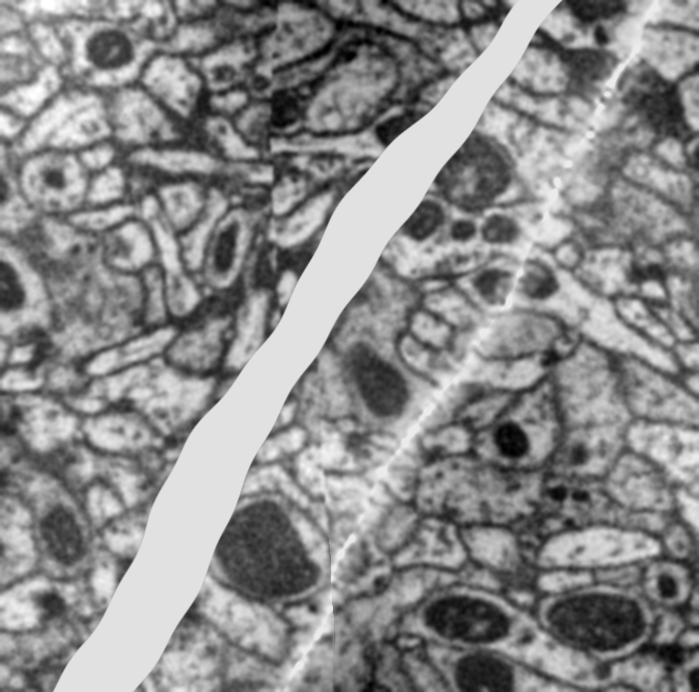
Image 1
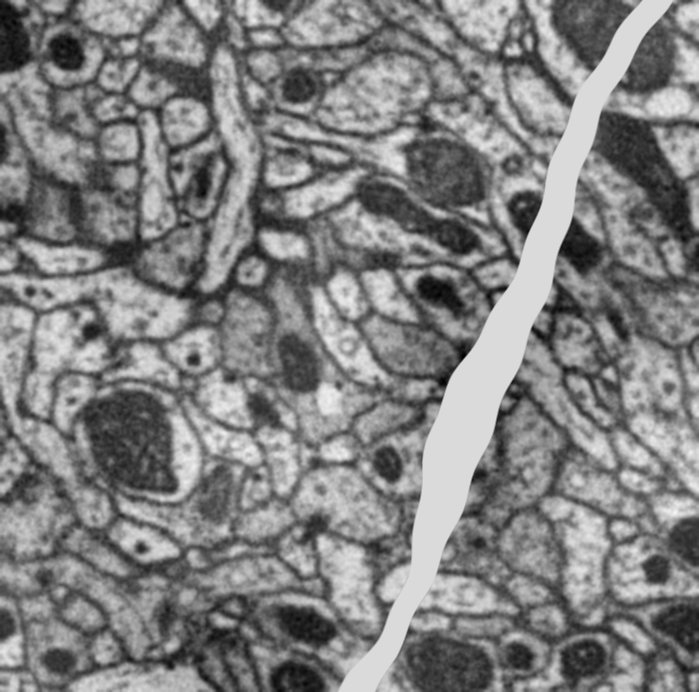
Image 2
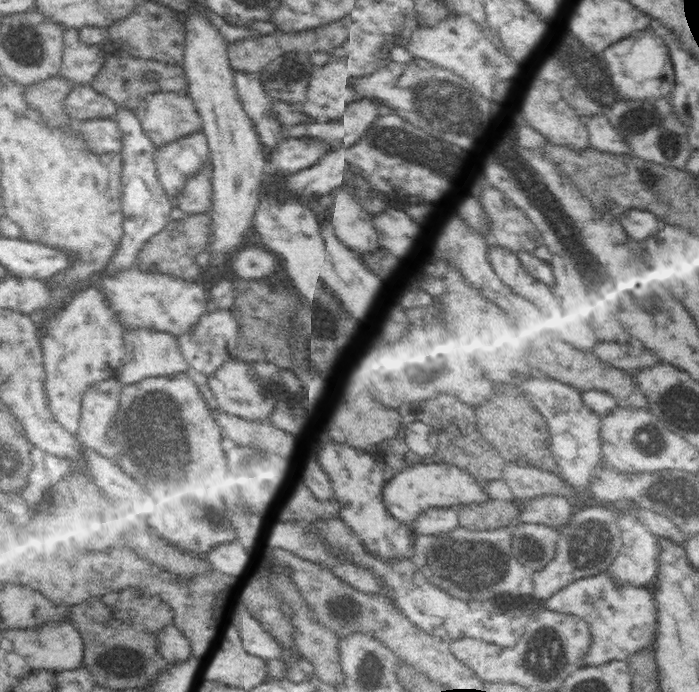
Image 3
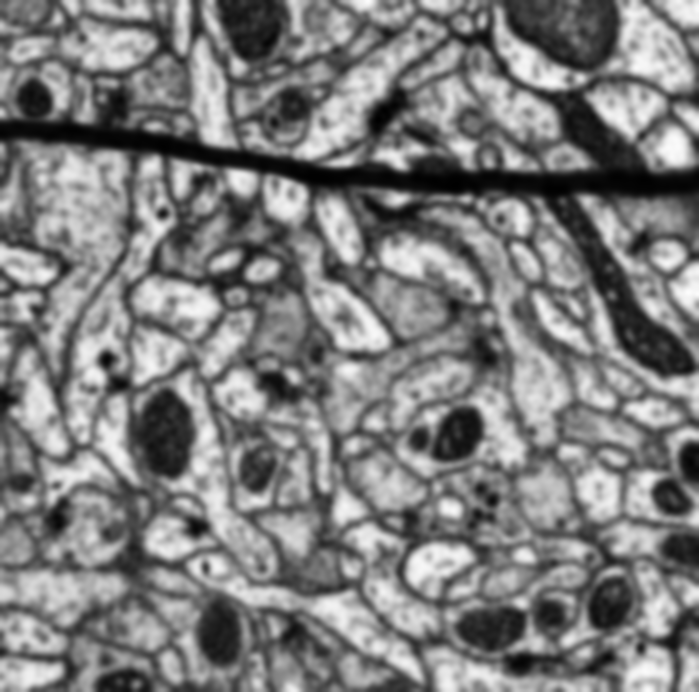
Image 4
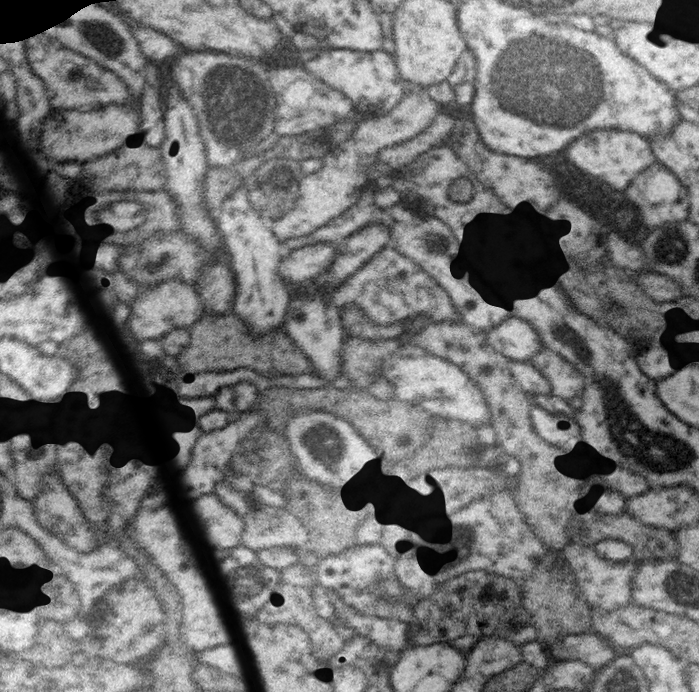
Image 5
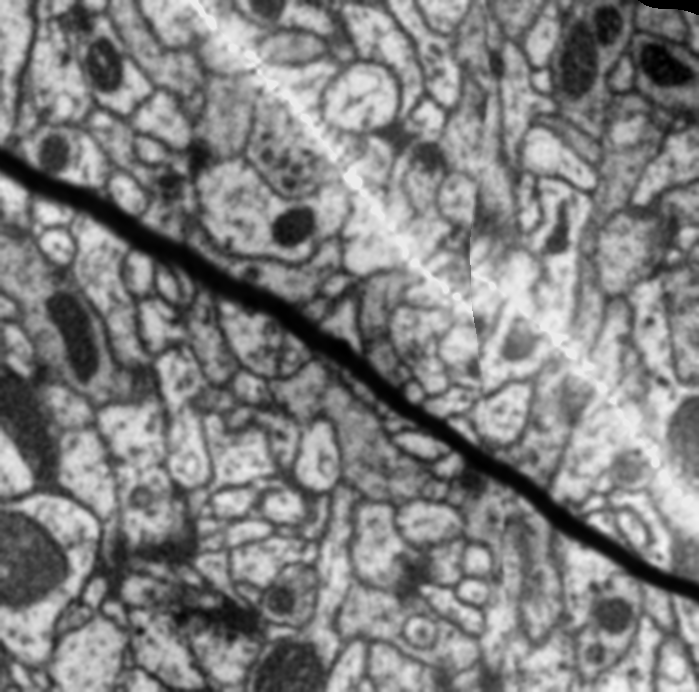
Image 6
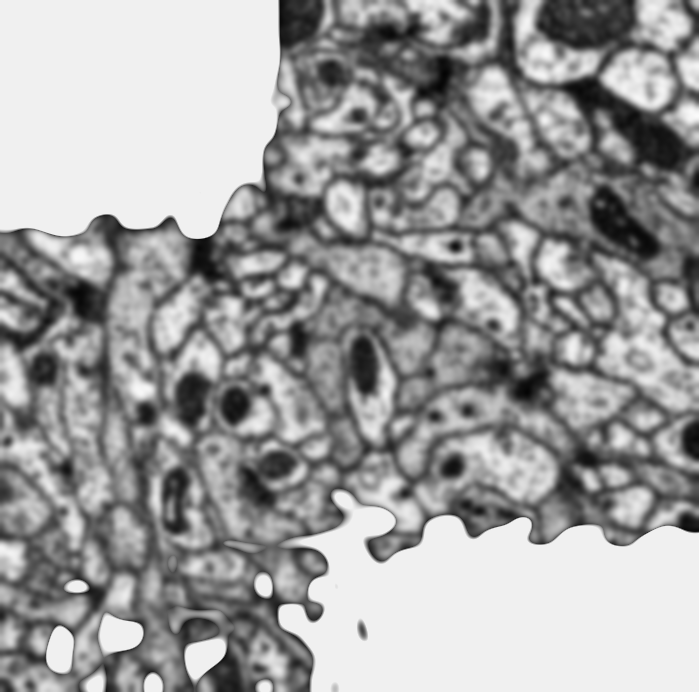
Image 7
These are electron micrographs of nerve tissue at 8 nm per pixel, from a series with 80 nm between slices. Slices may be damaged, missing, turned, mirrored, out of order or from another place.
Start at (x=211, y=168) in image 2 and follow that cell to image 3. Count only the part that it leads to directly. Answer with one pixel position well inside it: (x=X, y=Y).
(x=195, y=197)

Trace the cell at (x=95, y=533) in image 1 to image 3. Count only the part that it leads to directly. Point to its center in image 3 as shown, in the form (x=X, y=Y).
(x=85, y=343)

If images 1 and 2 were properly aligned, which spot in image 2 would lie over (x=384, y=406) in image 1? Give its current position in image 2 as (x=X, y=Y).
(x=298, y=378)

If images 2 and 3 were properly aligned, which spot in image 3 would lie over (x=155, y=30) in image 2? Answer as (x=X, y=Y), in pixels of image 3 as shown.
(x=124, y=24)

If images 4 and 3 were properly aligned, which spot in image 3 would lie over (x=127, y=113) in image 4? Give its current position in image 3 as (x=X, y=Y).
(x=116, y=60)

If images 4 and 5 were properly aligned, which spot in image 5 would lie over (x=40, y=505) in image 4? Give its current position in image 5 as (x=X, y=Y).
(x=76, y=605)

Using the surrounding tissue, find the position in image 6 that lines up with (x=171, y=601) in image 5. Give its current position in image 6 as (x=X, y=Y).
(x=587, y=244)

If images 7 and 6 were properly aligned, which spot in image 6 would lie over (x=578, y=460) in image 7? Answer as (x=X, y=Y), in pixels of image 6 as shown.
(x=179, y=184)

